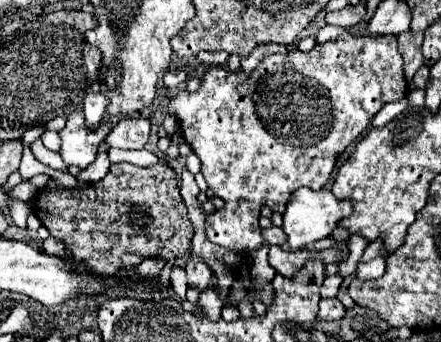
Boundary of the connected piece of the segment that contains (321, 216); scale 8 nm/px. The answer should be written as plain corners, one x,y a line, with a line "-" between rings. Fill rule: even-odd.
299,188
297,192
293,192
289,204
287,204
287,210
283,214
283,232
287,234
287,244
289,244
289,250
291,252
297,252
317,240
323,240
327,238
337,222
341,218
347,218
351,214
351,202
349,200
337,200
333,196
331,190
311,190
311,188

